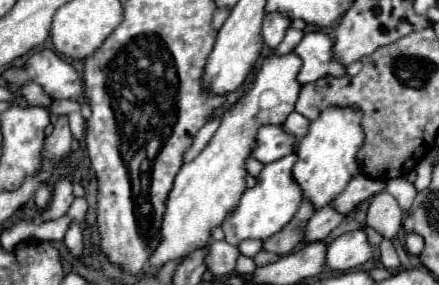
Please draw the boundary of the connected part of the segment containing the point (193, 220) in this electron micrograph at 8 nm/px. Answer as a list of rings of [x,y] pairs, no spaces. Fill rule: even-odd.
[[[294,52],[268,54],[254,76],[252,88],[222,112],[220,126],[212,140],[176,174],[162,220],[162,242],[150,258],[150,266],[156,268],[172,258],[186,258],[188,250],[192,250],[192,246],[200,246],[200,242],[208,242],[212,228],[220,226],[226,214],[236,208],[240,194],[246,190],[246,160],[256,146],[258,128],[266,124],[284,124],[288,114],[294,112],[294,104],[302,88],[296,80],[300,68],[302,60]]]

